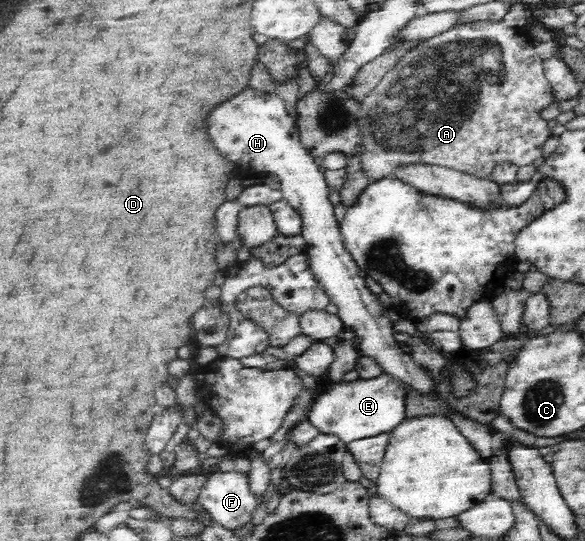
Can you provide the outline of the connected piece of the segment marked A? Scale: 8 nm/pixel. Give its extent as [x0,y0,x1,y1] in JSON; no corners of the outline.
[357,20,556,180]

